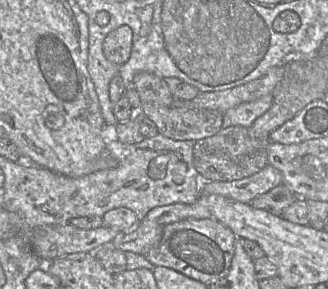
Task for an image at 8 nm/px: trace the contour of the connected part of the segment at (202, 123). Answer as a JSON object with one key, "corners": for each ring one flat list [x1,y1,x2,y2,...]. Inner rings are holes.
{"corners":[[140,72,133,79,141,102,141,111,156,125,158,133,176,140,197,141,217,134,222,128,224,113,219,110,176,108,174,97,164,78,152,73]]}

